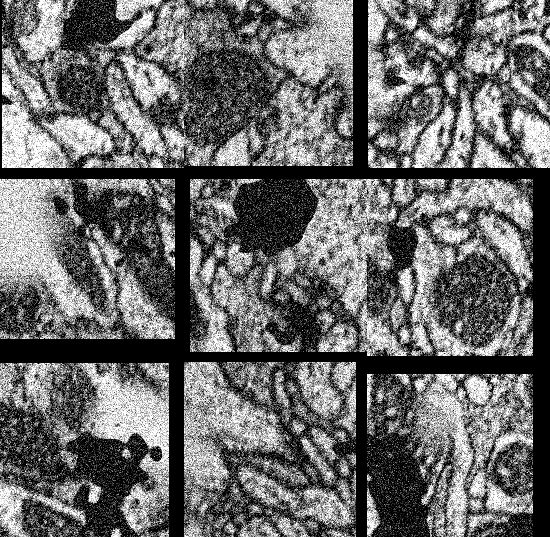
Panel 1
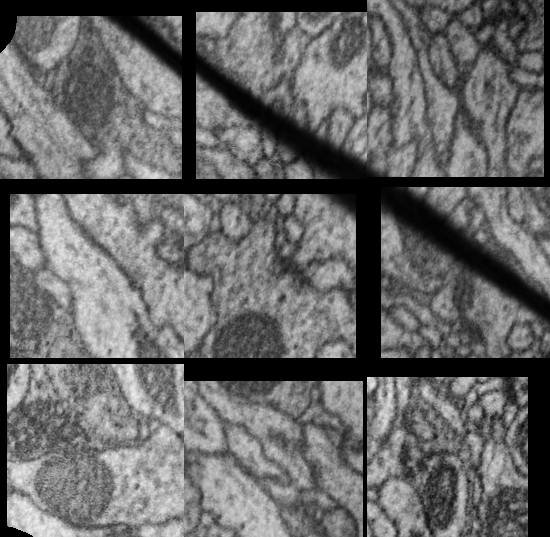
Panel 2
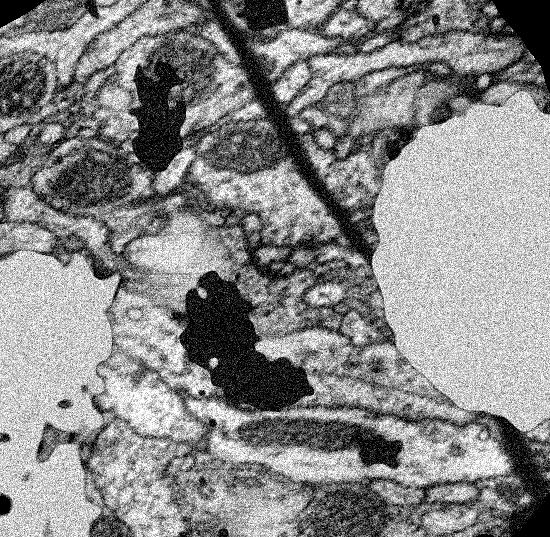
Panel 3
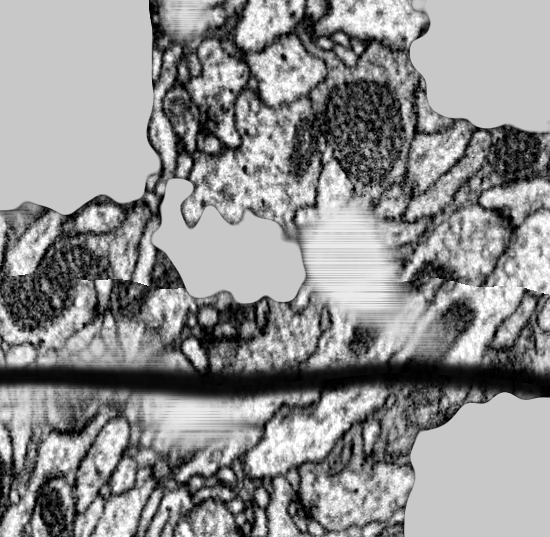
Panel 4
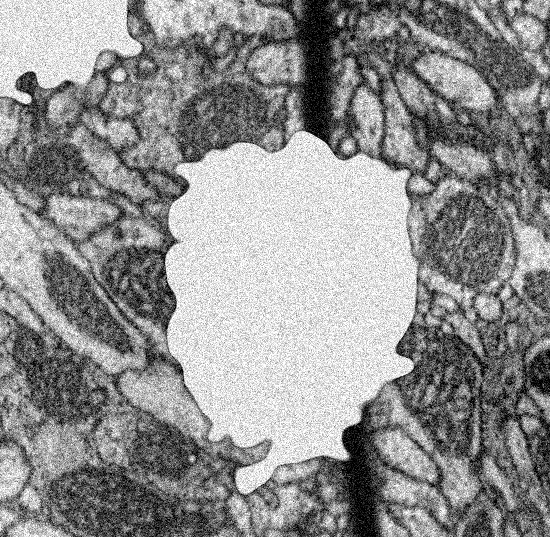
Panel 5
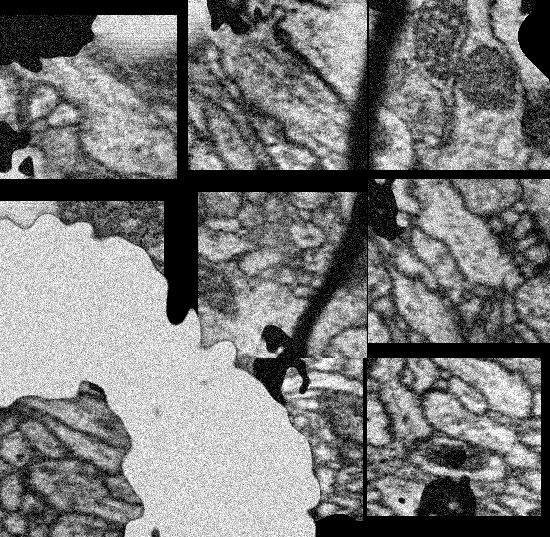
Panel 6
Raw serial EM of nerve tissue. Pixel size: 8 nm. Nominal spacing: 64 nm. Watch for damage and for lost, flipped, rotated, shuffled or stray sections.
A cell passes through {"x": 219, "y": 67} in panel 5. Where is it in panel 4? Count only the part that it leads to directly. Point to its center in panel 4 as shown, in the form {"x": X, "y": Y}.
{"x": 347, "y": 55}

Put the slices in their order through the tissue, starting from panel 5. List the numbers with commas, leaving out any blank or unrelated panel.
5, 1, 4, 3, 6, 2

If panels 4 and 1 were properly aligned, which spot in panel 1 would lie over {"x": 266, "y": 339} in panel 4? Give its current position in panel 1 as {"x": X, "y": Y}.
{"x": 261, "y": 296}

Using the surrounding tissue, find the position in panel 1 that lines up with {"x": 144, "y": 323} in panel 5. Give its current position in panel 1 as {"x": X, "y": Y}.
{"x": 109, "y": 260}

